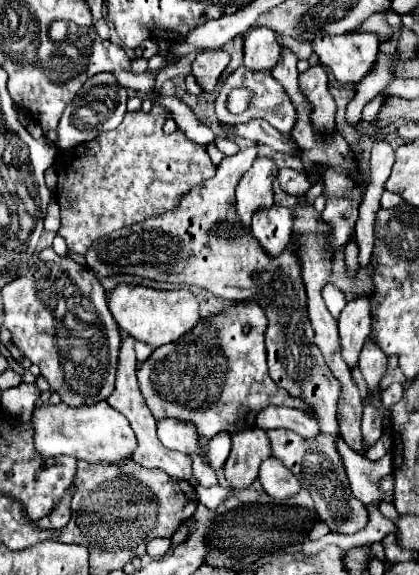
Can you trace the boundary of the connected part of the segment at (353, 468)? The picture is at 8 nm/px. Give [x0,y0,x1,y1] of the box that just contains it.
[338,441,392,503]

